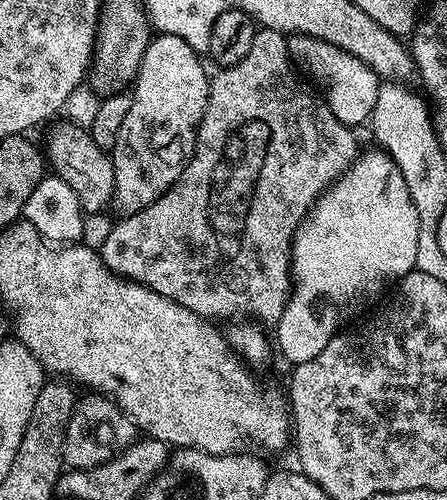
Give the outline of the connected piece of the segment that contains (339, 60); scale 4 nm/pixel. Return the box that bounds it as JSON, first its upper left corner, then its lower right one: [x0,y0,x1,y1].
[288,34,379,126]

